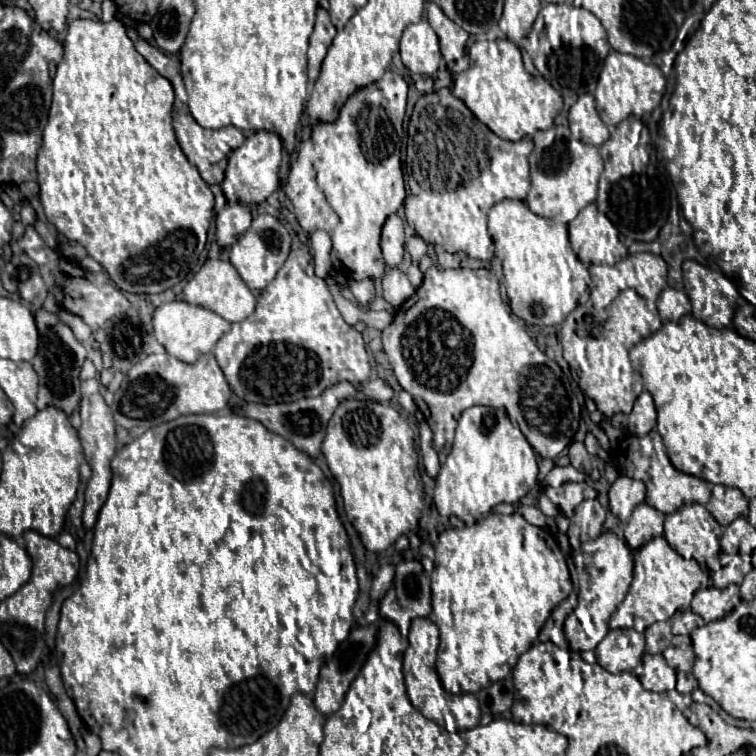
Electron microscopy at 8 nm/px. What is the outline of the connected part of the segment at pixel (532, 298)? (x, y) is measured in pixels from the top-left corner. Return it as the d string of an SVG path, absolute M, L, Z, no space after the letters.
M502 200L488 214L488 232L494 240L496 255L502 255L510 308L526 324L560 324L574 308L588 302L592 278L570 248L567 225L536 216L522 200Z

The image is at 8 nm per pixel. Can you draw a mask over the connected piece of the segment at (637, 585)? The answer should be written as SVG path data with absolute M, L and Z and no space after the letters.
M654 538L650 540L646 546L638 548L634 552L634 580L632 586L624 598L624 602L618 606L616 614L612 616L609 622L610 629L634 628L638 632L644 632L650 624L658 622L658 620L668 620L676 610L686 610L690 608L692 596L694 592L701 588L702 582L708 582L708 571L698 566L695 560L686 560L670 548L670 544L666 542L666 538Z

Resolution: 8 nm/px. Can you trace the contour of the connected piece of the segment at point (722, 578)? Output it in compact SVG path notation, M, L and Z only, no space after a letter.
M720 544L720 547L720 563L722 567L726 568L714 573L714 585L724 588L728 583L741 584L742 577L753 569L751 563L752 552L750 554L728 554L728 552L722 550L722 544Z

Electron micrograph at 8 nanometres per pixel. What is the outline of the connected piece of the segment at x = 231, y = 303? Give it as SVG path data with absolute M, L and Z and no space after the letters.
M206 260L206 264L200 268L200 272L186 284L184 296L188 304L196 304L202 308L208 308L222 316L228 322L242 322L254 312L256 298L250 292L250 288L244 284L236 268L226 260Z

